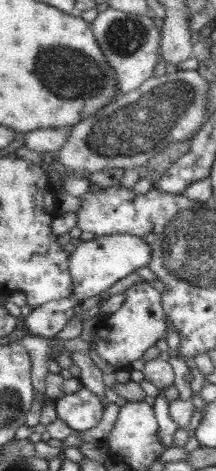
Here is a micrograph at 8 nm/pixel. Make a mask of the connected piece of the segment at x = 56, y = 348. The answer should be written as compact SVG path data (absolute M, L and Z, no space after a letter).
M27 334L17 340L28 352L31 361L31 383L34 388L34 400L26 414L26 426L34 427L40 422L42 412L42 397L46 400L45 376L49 374L48 367L64 350L64 339L59 337L42 338Z

